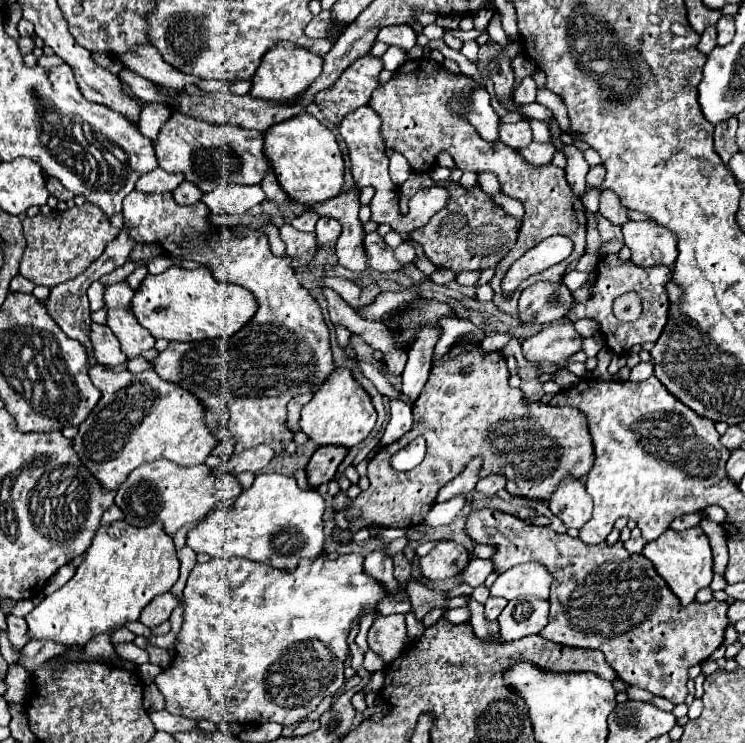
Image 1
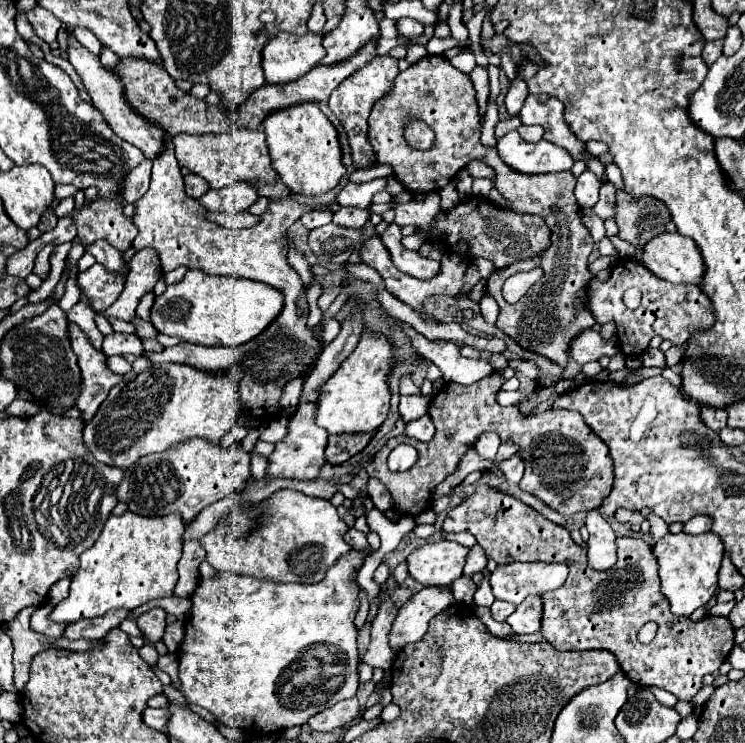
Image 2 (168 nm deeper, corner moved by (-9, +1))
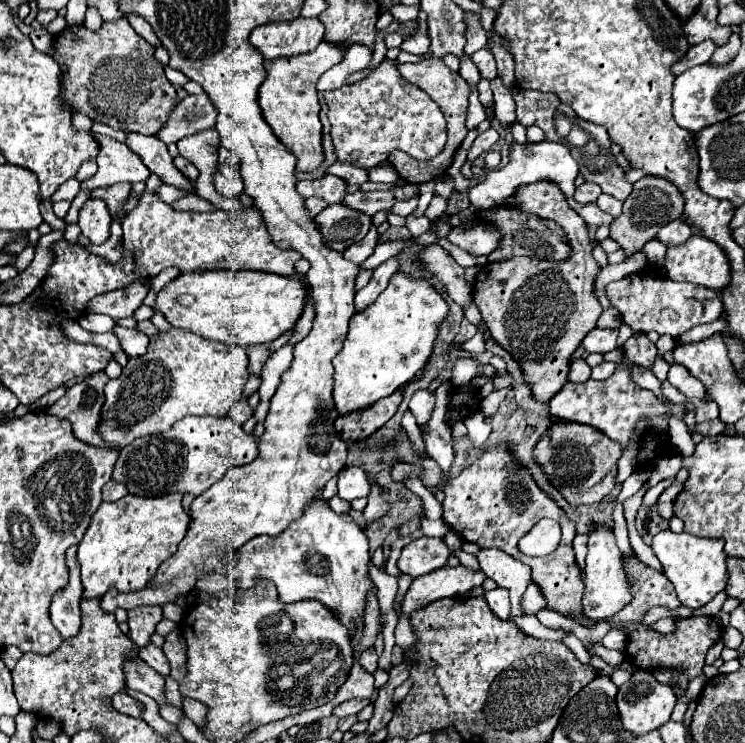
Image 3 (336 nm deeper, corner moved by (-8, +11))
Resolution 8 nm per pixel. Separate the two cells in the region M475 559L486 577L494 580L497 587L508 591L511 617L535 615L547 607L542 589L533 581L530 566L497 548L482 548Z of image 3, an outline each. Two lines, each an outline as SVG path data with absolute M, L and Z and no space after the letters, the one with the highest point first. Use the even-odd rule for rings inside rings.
M482 548L475 555L475 559L479 569L486 573L486 577L494 580L497 587L508 591L511 600L511 617L524 616L525 611L521 609L521 596L524 595L530 581L533 581L530 566L497 548Z
M530 581L521 596L521 609L525 611L525 615L535 615L544 607L547 607L547 601L542 589L534 581Z

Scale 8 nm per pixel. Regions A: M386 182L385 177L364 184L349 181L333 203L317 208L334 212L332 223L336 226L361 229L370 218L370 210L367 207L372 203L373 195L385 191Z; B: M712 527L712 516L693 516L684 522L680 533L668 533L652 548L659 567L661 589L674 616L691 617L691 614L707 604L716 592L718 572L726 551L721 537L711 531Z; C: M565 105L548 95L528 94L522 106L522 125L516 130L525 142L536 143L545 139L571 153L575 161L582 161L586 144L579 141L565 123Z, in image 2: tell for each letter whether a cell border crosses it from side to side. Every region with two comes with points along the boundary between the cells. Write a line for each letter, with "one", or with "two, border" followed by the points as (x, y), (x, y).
A: two, border (366, 208), (344, 206), (338, 207), (333, 211)
B: two, border (681, 531), (692, 534), (710, 531)
C: two, border (522, 125), (538, 124), (544, 130), (543, 138)

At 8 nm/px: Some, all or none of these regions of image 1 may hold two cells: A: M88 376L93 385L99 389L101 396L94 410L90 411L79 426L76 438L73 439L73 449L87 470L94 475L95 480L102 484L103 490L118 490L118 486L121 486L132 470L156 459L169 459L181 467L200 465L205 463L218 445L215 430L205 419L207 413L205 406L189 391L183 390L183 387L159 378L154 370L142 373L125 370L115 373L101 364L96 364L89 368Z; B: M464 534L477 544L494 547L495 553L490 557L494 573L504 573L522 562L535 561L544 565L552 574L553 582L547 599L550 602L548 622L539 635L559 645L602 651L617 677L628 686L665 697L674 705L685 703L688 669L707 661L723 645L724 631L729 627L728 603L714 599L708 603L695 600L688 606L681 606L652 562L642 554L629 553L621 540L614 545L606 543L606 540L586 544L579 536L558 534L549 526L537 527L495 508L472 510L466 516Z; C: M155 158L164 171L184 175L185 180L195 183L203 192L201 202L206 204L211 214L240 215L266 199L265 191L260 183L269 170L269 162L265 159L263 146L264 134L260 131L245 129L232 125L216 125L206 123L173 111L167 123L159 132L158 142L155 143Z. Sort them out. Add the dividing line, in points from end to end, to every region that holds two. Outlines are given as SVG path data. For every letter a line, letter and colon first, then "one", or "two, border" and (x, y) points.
A: one
B: one
C: two, border (259, 185), (229, 183), (216, 186), (203, 194)

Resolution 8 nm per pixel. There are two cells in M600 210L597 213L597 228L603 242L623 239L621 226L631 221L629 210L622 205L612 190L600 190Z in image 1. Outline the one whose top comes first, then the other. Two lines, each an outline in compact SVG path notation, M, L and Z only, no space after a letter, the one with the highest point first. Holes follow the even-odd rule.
M600 190L600 210L599 215L611 221L613 225L622 226L626 222L631 221L629 218L629 210L622 205L618 195L612 190Z
M597 214L597 228L603 242L611 239L623 239L621 226L613 225L611 221Z

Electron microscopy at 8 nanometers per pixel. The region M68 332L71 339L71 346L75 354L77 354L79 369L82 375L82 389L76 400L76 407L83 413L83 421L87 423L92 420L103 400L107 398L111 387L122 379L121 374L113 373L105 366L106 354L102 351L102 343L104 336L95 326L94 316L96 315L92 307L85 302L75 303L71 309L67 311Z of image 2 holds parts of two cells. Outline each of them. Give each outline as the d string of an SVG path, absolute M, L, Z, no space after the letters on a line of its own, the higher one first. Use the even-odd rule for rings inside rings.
M80 301L75 303L71 309L67 311L68 321L75 322L82 330L86 331L87 336L94 343L95 348L102 351L102 343L104 336L95 326L94 316L96 315L92 307L89 307L85 302Z
M68 321L68 332L82 375L82 389L77 397L76 407L83 413L84 423L87 423L107 398L111 387L115 387L122 376L108 370L105 366L106 354L95 348L86 331L78 324Z

